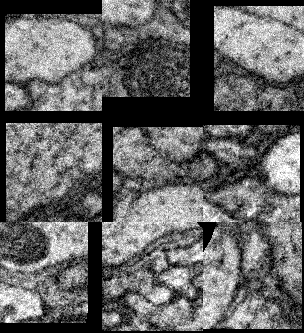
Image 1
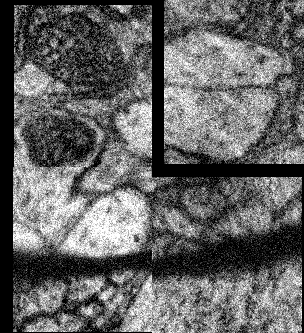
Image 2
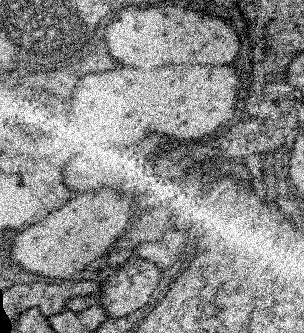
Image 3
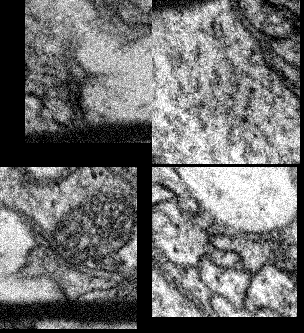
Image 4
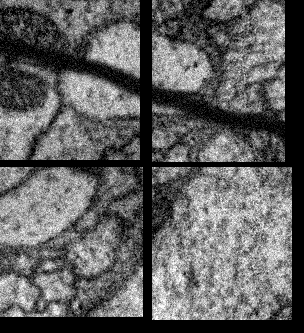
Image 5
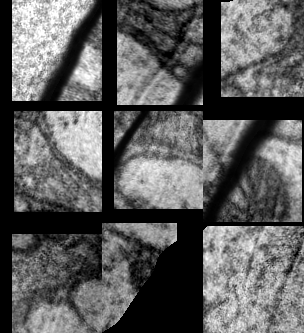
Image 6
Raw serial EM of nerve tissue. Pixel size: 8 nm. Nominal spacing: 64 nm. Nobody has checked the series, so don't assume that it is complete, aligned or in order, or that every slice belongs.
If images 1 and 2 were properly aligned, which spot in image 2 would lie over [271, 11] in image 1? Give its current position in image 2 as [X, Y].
[230, 93]

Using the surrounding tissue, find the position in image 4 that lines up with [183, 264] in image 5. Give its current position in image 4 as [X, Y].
[252, 96]

